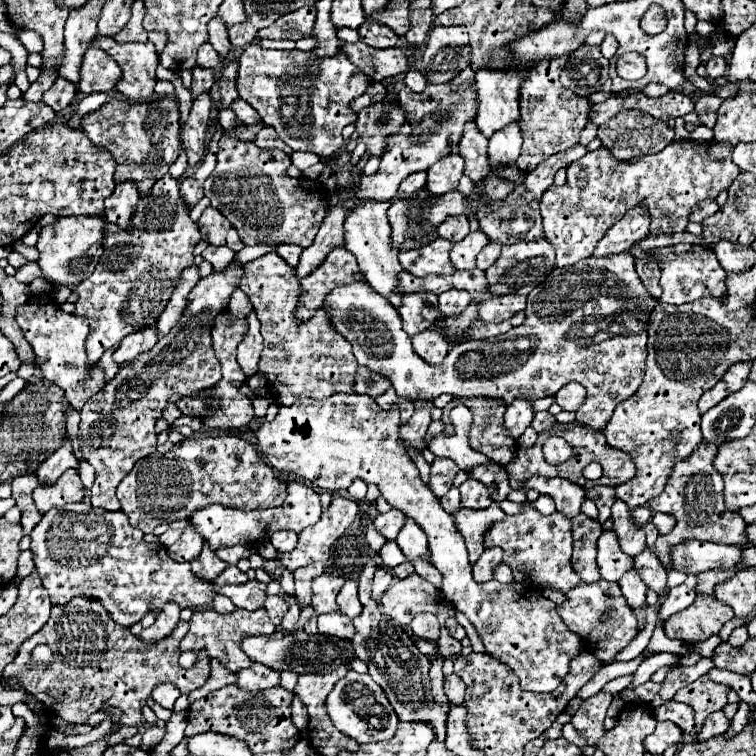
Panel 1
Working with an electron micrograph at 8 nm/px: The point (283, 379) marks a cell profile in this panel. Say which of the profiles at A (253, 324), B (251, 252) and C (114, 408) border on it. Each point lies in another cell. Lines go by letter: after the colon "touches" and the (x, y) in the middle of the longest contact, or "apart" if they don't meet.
A: touches (262, 339)
B: touches (260, 256)
C: touches (242, 274)

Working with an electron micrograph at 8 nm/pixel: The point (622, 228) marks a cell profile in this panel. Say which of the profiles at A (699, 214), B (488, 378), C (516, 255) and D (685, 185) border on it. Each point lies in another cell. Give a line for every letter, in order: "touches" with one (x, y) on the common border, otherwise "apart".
A: apart
B: touches (610, 254)
C: apart
D: touches (622, 217)

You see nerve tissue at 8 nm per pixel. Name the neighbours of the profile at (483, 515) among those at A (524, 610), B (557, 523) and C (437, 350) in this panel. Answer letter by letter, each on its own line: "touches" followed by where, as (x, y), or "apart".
A: touches (463, 539)
B: touches (489, 529)
C: apart

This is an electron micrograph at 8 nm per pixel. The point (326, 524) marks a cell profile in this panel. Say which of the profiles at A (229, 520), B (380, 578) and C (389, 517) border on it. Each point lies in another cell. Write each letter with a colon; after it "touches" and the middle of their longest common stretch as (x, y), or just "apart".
A: touches (312, 524)
B: apart
C: apart

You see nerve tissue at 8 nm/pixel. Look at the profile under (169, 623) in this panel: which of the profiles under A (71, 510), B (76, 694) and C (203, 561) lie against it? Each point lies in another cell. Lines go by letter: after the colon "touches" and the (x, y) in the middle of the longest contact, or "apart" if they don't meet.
A: touches (170, 601)
B: touches (160, 638)
C: apart

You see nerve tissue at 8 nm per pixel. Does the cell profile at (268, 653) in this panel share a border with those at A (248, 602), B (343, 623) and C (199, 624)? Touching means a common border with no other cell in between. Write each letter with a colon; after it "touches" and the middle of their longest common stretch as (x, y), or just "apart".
A: apart
B: touches (335, 636)
C: touches (248, 636)

